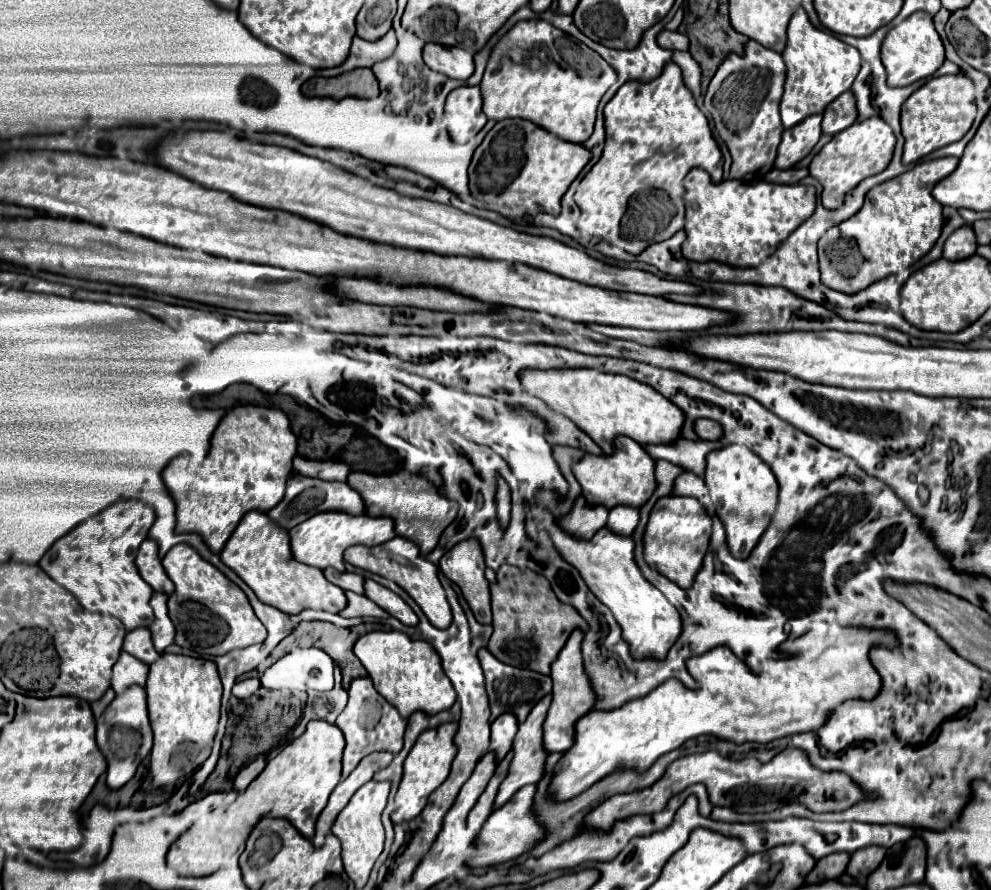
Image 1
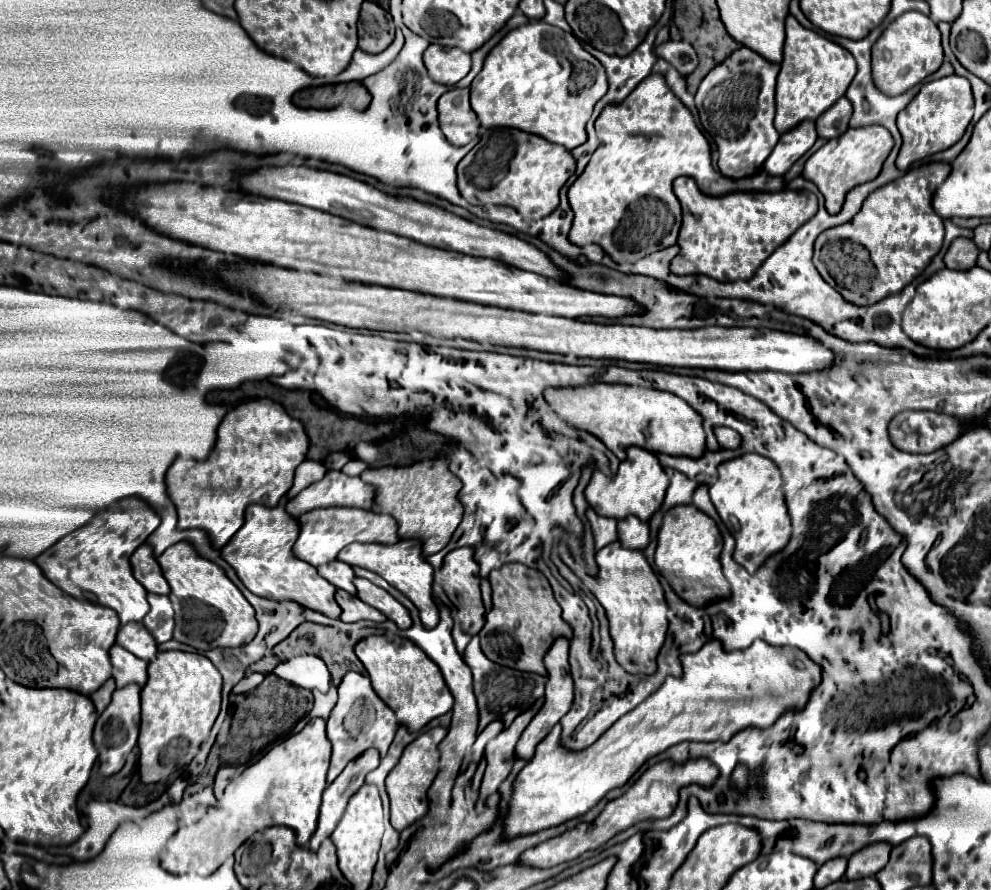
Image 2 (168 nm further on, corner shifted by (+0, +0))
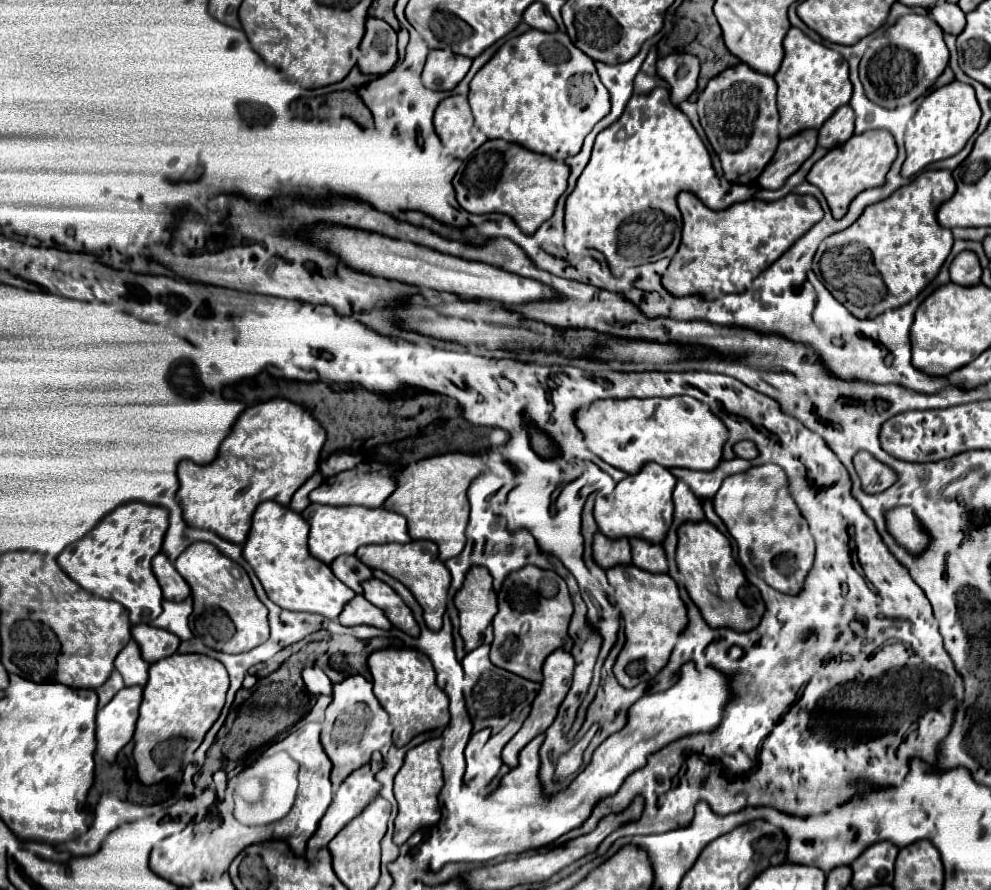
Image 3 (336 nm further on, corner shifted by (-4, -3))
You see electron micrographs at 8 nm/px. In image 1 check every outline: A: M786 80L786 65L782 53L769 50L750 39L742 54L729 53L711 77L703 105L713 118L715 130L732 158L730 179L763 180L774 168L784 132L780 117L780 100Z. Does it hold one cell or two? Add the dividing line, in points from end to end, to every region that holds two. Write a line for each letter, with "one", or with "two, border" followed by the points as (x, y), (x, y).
A: one

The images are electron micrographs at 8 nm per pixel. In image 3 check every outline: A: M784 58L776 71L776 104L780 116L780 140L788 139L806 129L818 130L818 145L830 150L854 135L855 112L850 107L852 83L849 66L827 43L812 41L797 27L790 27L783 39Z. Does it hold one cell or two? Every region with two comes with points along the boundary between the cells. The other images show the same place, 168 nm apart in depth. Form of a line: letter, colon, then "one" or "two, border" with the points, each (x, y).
A: two, border (847, 105), (842, 105), (818, 130)

